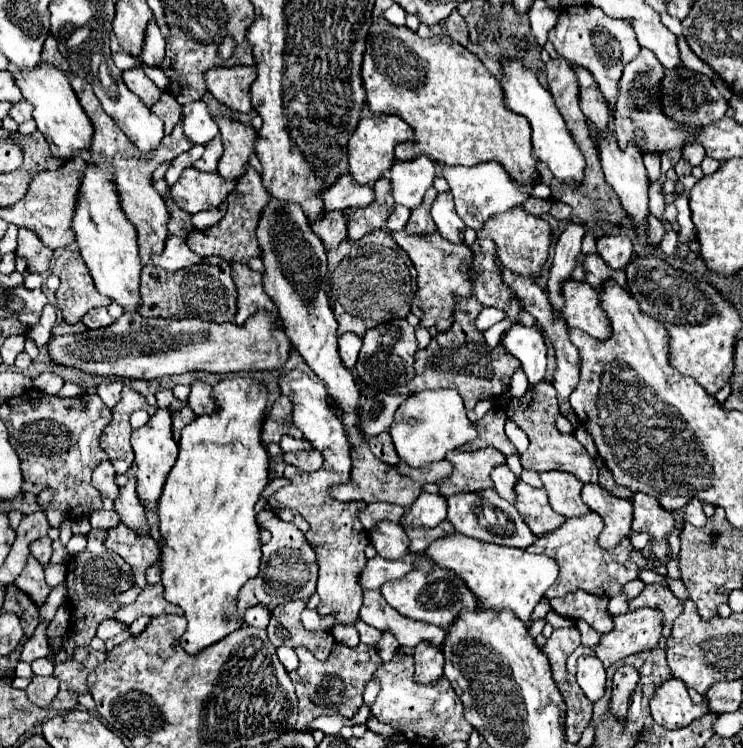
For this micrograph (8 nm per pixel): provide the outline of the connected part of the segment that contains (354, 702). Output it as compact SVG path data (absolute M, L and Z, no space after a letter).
M363 642L355 648L349 648L345 644L335 644L327 662L319 662L307 648L297 648L295 652L299 656L299 668L289 674L299 698L299 720L295 724L295 730L305 730L311 724L311 720L315 720L321 714L327 716L341 714L345 718L353 718L363 704L361 694L365 680L371 678L371 674L379 668L379 664L383 664L379 652Z

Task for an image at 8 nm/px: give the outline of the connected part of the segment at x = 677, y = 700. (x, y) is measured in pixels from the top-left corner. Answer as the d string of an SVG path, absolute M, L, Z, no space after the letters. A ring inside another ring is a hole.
M677 678L663 682L651 698L653 720L659 726L671 728L671 730L683 728L709 712L711 712L709 702L703 698L699 704L695 704L687 694L687 686Z

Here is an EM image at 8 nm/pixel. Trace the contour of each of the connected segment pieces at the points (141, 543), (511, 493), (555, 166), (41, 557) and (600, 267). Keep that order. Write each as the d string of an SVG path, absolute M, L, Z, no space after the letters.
M119 524L117 528L109 530L105 544L109 550L117 552L127 564L131 564L135 586L145 588L147 586L145 568L151 566L159 554L157 542L151 536L139 538L135 532L131 532L131 528L127 528L125 524Z
M499 466L499 468L495 468L491 478L493 478L493 488L497 490L497 494L501 498L505 498L507 502L515 504L515 498L517 498L517 494L515 494L517 476L507 466Z
M519 60L503 62L503 74L505 74L505 82L501 86L505 92L505 104L513 112L517 112L529 120L531 130L533 130L533 152L535 152L535 156L549 166L549 170L553 172L553 176L561 184L579 186L585 178L585 156L579 150L579 146L575 144L573 134L569 132L561 112L557 110L551 92L545 90L539 84L535 72L527 70Z
M45 536L45 538L35 540L35 542L29 546L31 555L35 556L43 566L46 566L50 561L53 553L52 548L53 540L51 540L51 538L47 538L47 536Z
M591 254L587 256L585 260L585 282L591 284L591 288L595 292L601 292L603 290L603 284L607 280L615 280L621 288L629 290L627 288L627 276L625 272L619 272L619 270L613 270L613 268L607 268L607 264L597 256L597 254Z

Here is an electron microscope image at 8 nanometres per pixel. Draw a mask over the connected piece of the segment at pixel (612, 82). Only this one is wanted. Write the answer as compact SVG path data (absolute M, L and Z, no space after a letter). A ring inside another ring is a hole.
M591 4L567 6L561 10L555 28L549 32L549 40L553 42L559 56L563 56L575 66L587 68L593 74L595 82L599 84L603 92L603 98L609 102L609 108L613 112L615 96L617 96L617 82L623 72L623 66L629 60L633 60L641 50L635 38L635 30L631 28L631 22L605 16L601 8L595 8Z

